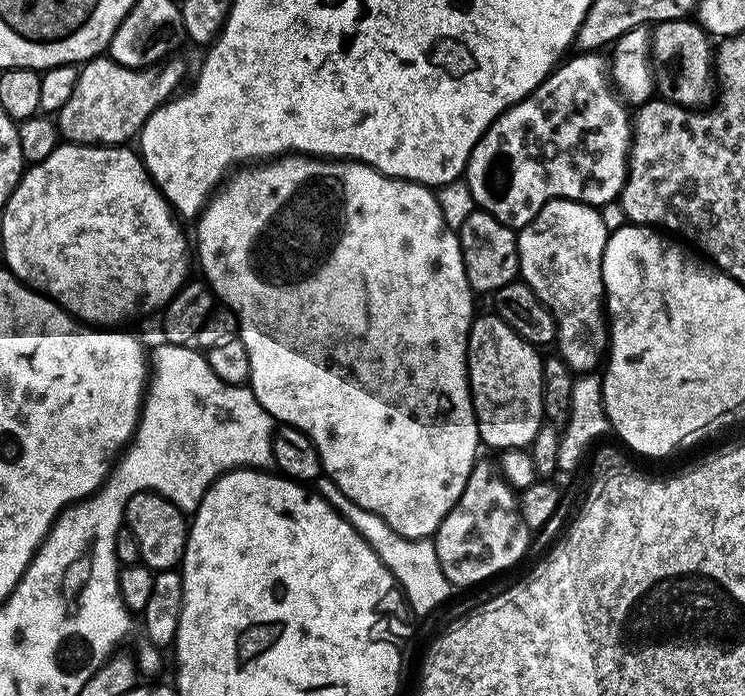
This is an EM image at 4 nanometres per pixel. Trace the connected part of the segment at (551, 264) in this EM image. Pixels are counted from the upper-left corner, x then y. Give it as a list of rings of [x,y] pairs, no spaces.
[[[577,200],[546,202],[531,224],[516,232],[519,275],[552,311],[560,344],[558,355],[576,374],[591,373],[592,367],[605,359],[610,343],[602,282],[602,254],[608,233],[599,211]]]

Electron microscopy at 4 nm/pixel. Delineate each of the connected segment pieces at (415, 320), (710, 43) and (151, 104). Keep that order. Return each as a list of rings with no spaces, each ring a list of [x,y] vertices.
[[[289,154],[273,158],[267,162],[256,162],[251,166],[244,166],[233,171],[225,179],[219,191],[205,204],[204,211],[200,213],[195,224],[194,252],[195,255],[196,252],[200,255],[200,268],[204,271],[202,273],[203,279],[212,289],[213,297],[219,303],[221,300],[229,308],[225,309],[234,314],[234,319],[238,325],[238,338],[246,346],[246,354],[248,355],[247,383],[261,406],[272,415],[273,421],[289,428],[302,430],[310,437],[320,455],[320,461],[324,467],[323,475],[331,479],[346,498],[353,500],[358,506],[365,508],[366,511],[372,511],[378,518],[384,519],[390,529],[400,536],[405,536],[407,540],[426,540],[435,537],[436,532],[440,529],[441,522],[446,518],[446,514],[450,514],[450,510],[458,502],[458,498],[470,478],[472,468],[476,465],[478,459],[476,451],[481,451],[482,448],[478,426],[476,425],[476,412],[472,409],[472,390],[468,386],[468,331],[472,329],[474,319],[474,311],[472,312],[474,293],[470,282],[466,278],[466,266],[462,258],[459,235],[446,226],[444,215],[436,201],[436,192],[431,187],[417,184],[415,180],[398,180],[394,176],[383,176],[378,169],[354,160],[330,160],[315,156]]]
[[[695,19],[663,20],[651,29],[652,67],[656,69],[656,87],[659,95],[672,104],[681,104],[689,110],[704,110],[717,99],[718,85],[714,75],[714,40]]]
[[[101,54],[79,69],[80,77],[64,100],[58,115],[60,135],[73,144],[124,146],[140,127],[181,87],[188,64],[177,54],[169,55],[148,68],[127,68]]]

